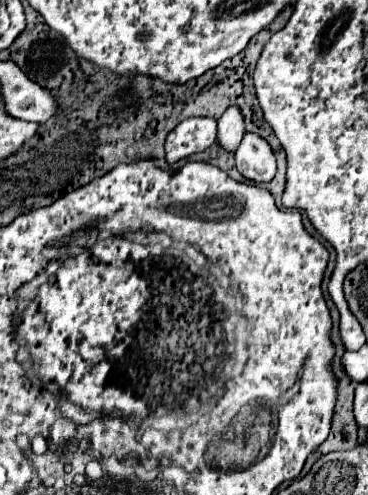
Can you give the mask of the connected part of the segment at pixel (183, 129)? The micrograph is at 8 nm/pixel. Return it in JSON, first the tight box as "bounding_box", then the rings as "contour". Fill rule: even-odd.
{"bounding_box":[166,118,216,164],"contour":[[[186,118],[166,136],[166,162],[174,164],[196,152],[204,152],[216,142],[216,120]]]}

